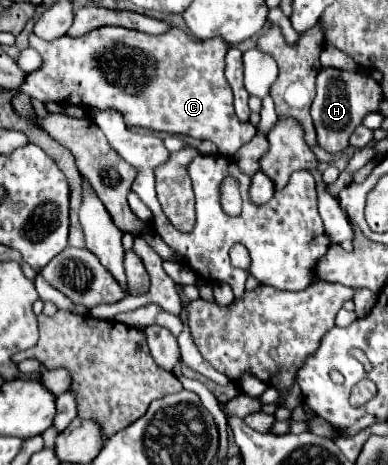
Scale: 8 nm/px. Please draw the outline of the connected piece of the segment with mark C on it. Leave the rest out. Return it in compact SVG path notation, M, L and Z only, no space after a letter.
M99 27L97 31L91 31L83 37L59 37L59 39L53 39L53 41L45 41L37 35L29 35L29 45L41 55L43 63L39 69L31 71L25 75L25 81L21 85L21 93L29 95L29 97L35 97L43 103L71 103L71 105L83 105L83 107L93 107L93 109L117 109L123 113L123 119L125 119L125 125L127 127L145 127L145 129L151 129L151 131L165 131L165 133L181 133L181 135L189 135L193 139L200 141L207 140L213 142L218 149L218 153L225 156L233 156L241 146L247 141L251 141L257 133L257 129L251 125L251 123L241 123L235 115L235 109L233 109L233 93L229 91L229 83L223 75L223 59L225 59L225 53L227 53L227 45L223 39L207 39L207 41L193 41L187 33L183 33L181 29L173 27L169 29L167 33L161 33L161 35L149 35L149 33L143 33L143 31L131 31L131 29L121 29L121 27Z

